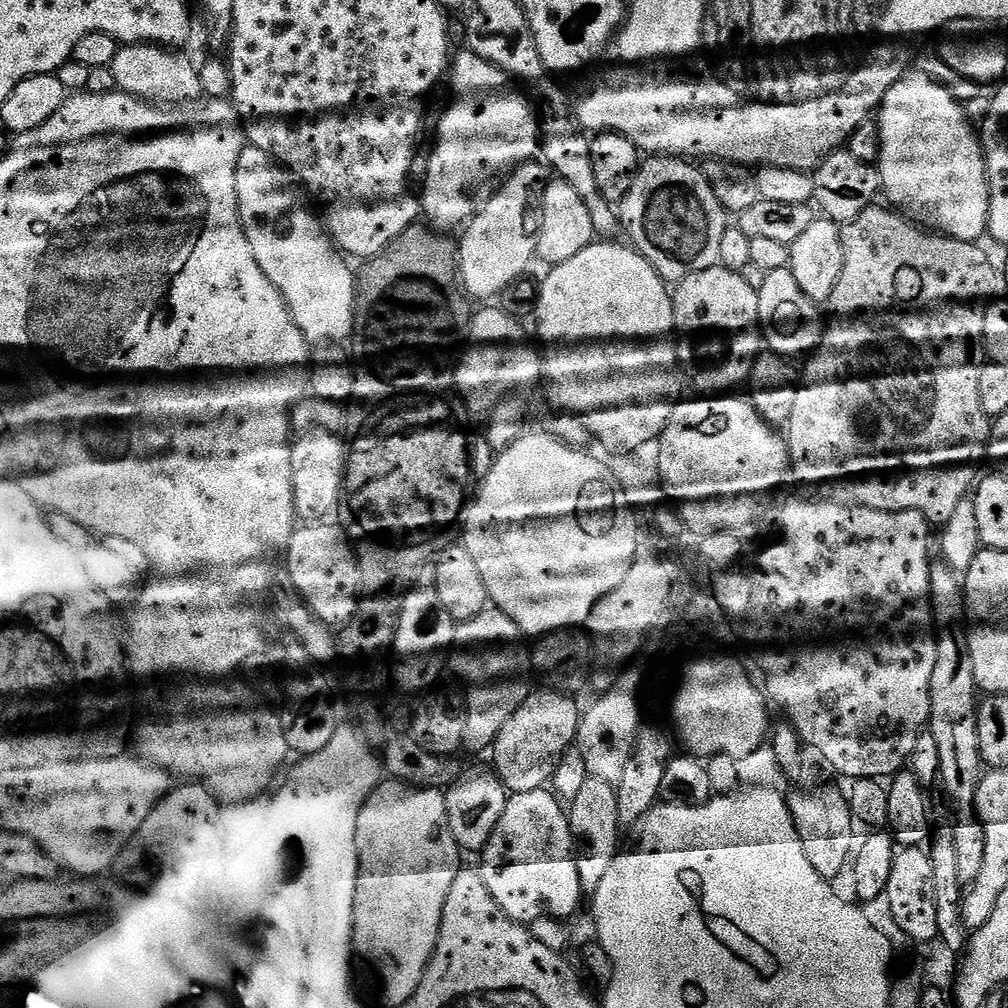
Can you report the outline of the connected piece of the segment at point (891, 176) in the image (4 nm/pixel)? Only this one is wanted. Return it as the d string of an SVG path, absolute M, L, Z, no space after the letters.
M909 71L901 76L890 90L886 90L884 101L878 109L878 123L882 150L878 161L882 196L895 211L930 226L955 240L980 242L988 231L990 214L990 186L986 174L984 150L977 129L972 129L964 108L952 97L948 88L920 72Z

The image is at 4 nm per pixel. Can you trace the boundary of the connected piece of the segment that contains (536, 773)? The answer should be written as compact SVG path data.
M529 691L526 699L510 714L490 749L494 771L509 793L529 792L547 785L568 747L573 747L582 708L564 692Z

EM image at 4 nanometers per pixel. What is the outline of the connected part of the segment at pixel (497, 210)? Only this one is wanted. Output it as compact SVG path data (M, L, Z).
M543 161L520 164L495 189L496 194L483 201L463 229L464 236L458 242L461 281L473 299L490 298L524 276L538 250L544 192L551 180L552 170Z

